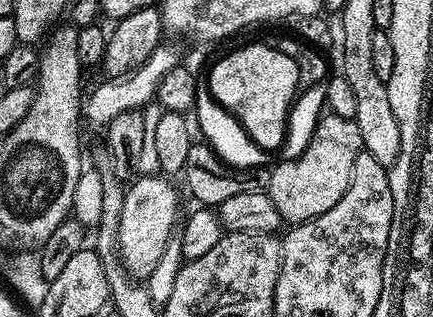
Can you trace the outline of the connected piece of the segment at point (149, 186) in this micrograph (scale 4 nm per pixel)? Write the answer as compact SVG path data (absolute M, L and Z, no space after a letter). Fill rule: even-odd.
M158 173L143 174L126 187L118 226L117 257L127 276L138 281L149 279L152 269L164 257L164 249L172 237L170 230L178 219L178 191L169 182L173 183Z

